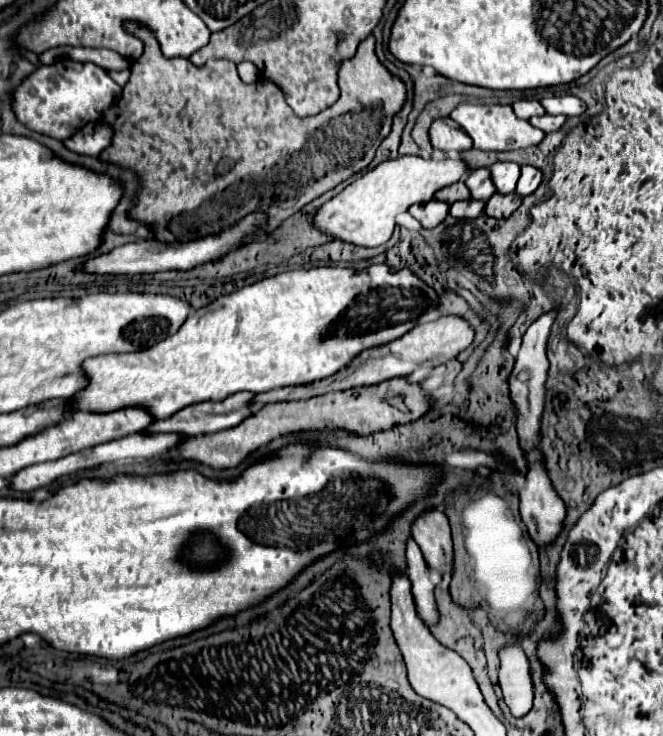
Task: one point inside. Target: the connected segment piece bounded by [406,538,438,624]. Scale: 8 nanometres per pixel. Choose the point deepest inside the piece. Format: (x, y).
(422, 582)

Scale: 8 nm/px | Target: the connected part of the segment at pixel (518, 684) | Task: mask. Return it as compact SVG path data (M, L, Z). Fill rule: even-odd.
M506 644L498 650L500 668L498 668L498 684L502 688L504 700L510 712L520 718L532 708L532 680L530 680L530 664L520 648L520 644Z

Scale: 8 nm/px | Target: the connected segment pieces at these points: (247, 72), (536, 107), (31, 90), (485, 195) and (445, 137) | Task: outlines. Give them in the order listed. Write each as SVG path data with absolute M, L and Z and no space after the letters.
M244 61L237 65L238 74L244 83L250 84L257 81L259 73L251 62Z
M518 100L512 104L514 112L518 118L522 120L530 120L532 116L542 116L544 114L544 108L538 100Z
M60 60L52 66L40 66L18 86L14 94L14 114L28 130L46 134L56 140L70 138L84 124L102 116L106 106L112 106L122 94L122 88L106 74L104 68L92 62Z
M476 168L468 174L466 178L466 186L472 194L472 198L478 198L478 200L488 200L494 192L496 192L496 186L490 178L490 170L488 168Z
M438 118L430 126L430 140L436 150L470 150L472 138L452 120L452 118Z

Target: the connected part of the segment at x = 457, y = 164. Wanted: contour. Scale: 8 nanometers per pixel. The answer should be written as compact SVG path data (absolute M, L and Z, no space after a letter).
M400 156L396 160L386 160L362 178L348 184L340 194L324 202L316 210L312 224L316 230L334 240L362 248L374 248L390 240L396 214L406 212L412 204L424 204L432 200L436 190L462 180L466 174L468 166L460 158L440 162L434 158L426 160L420 156Z

